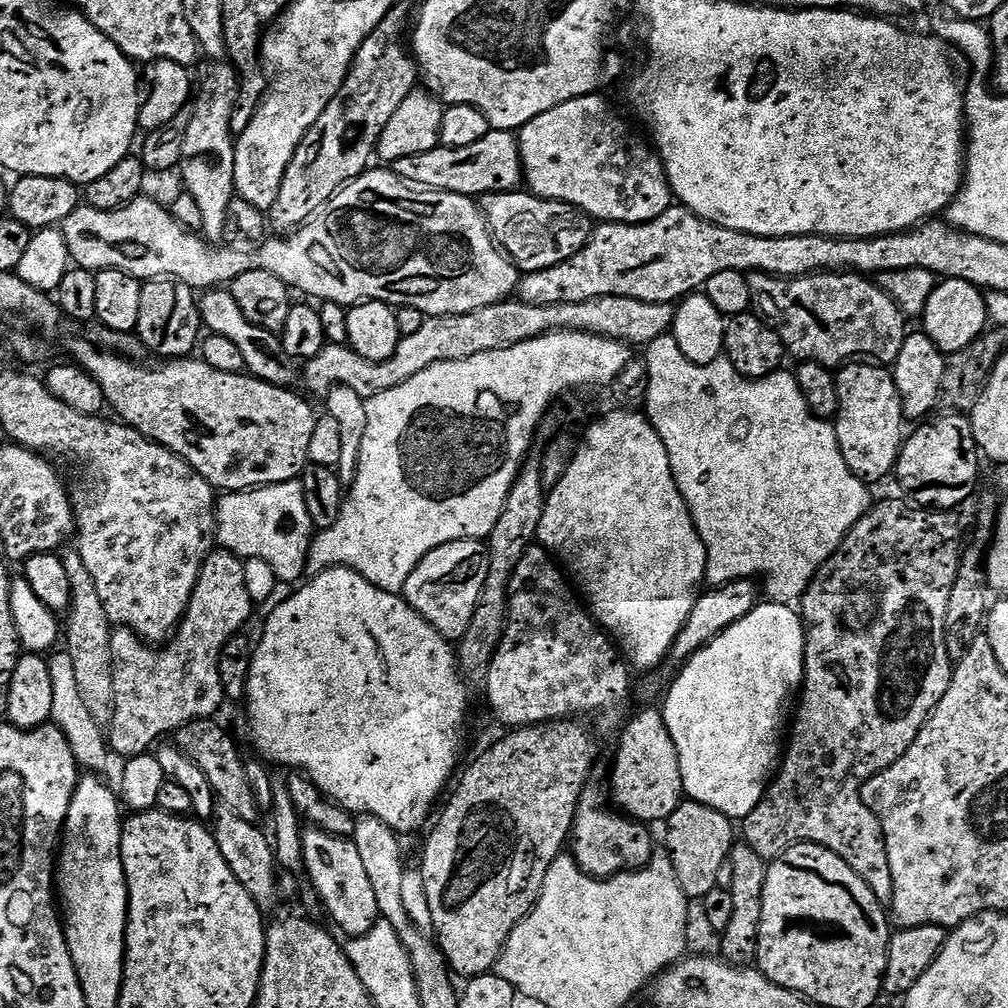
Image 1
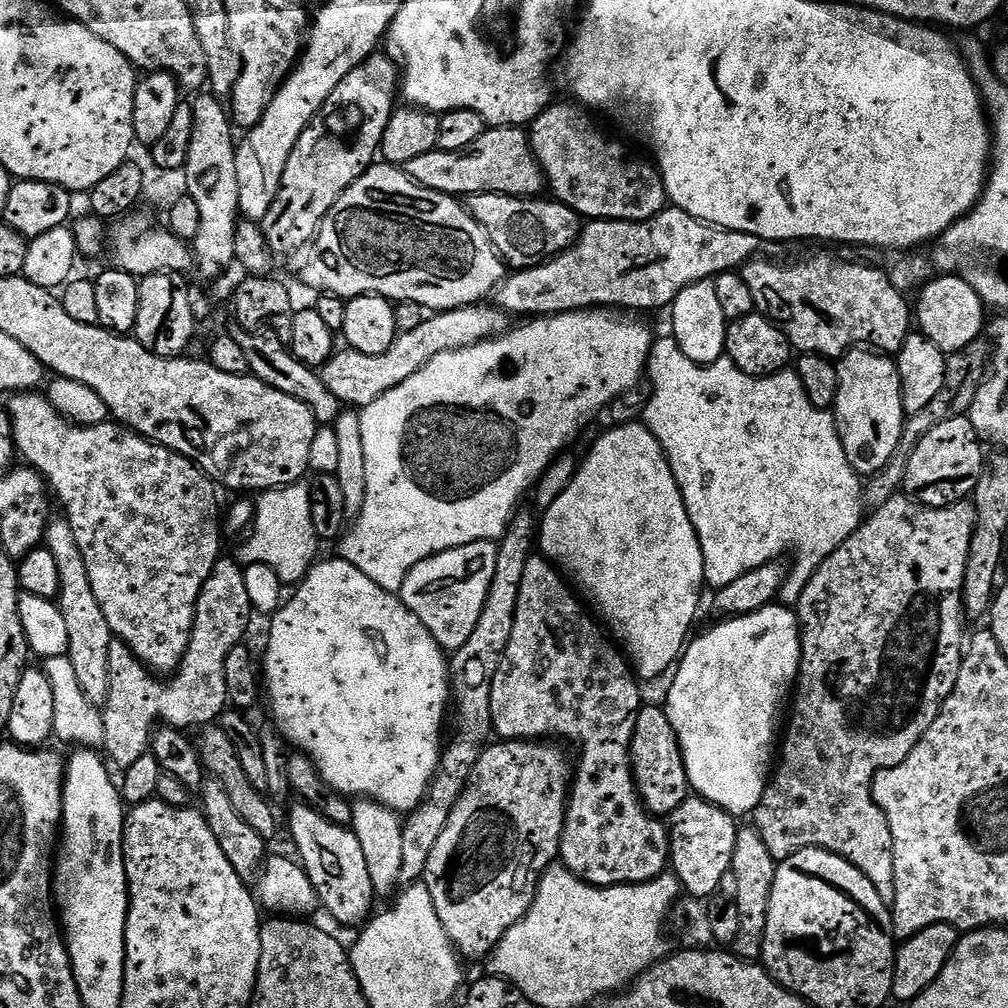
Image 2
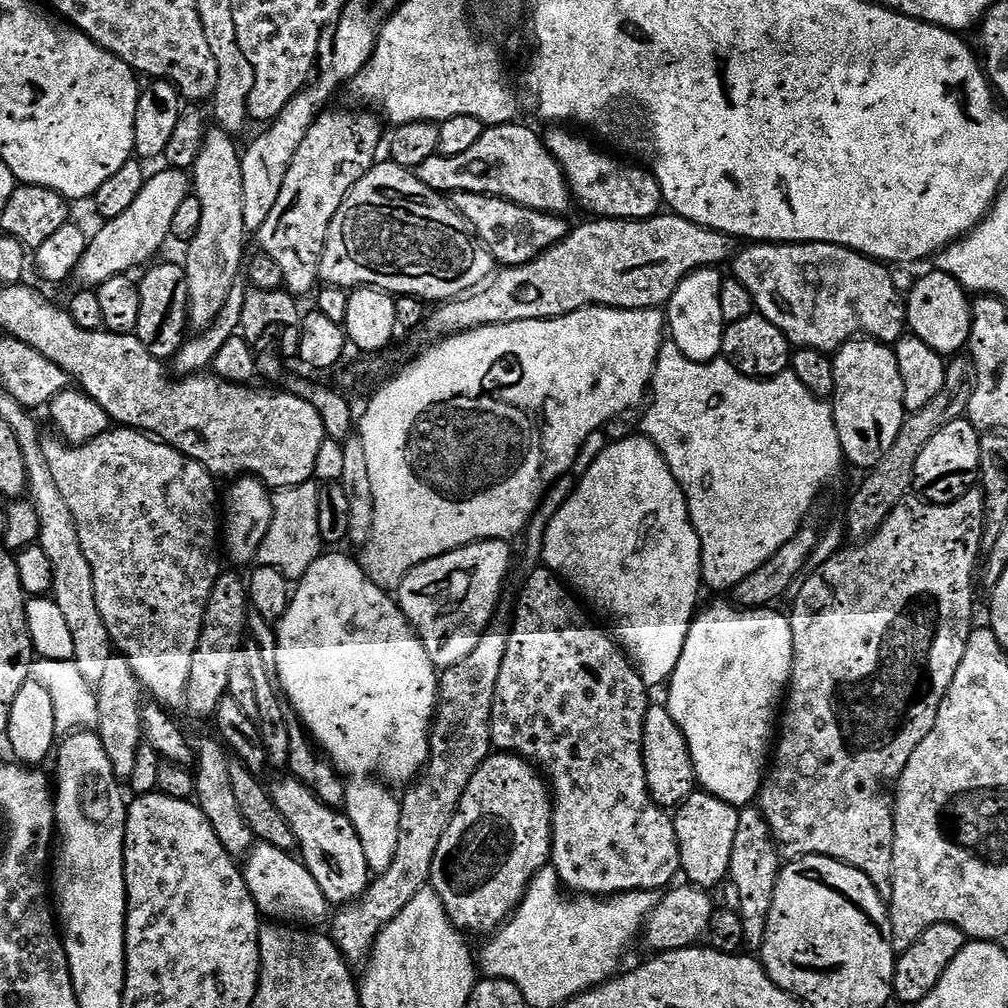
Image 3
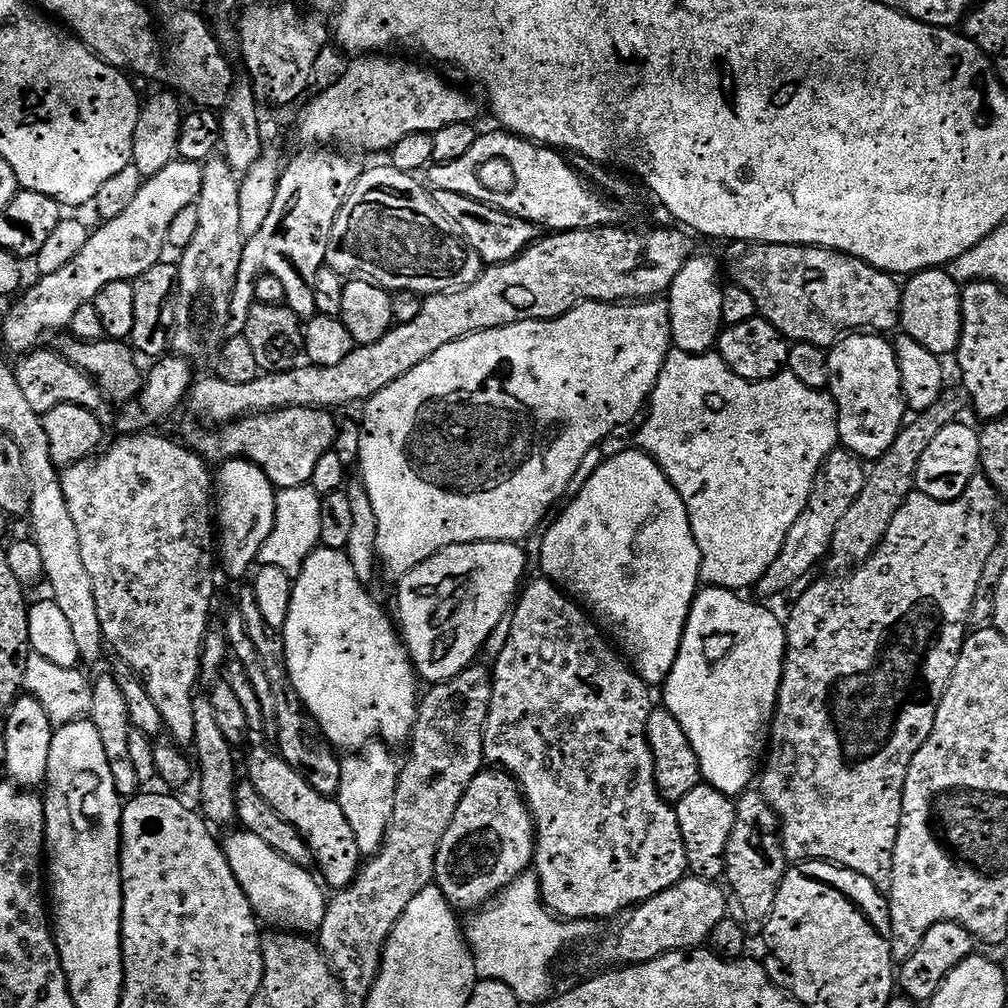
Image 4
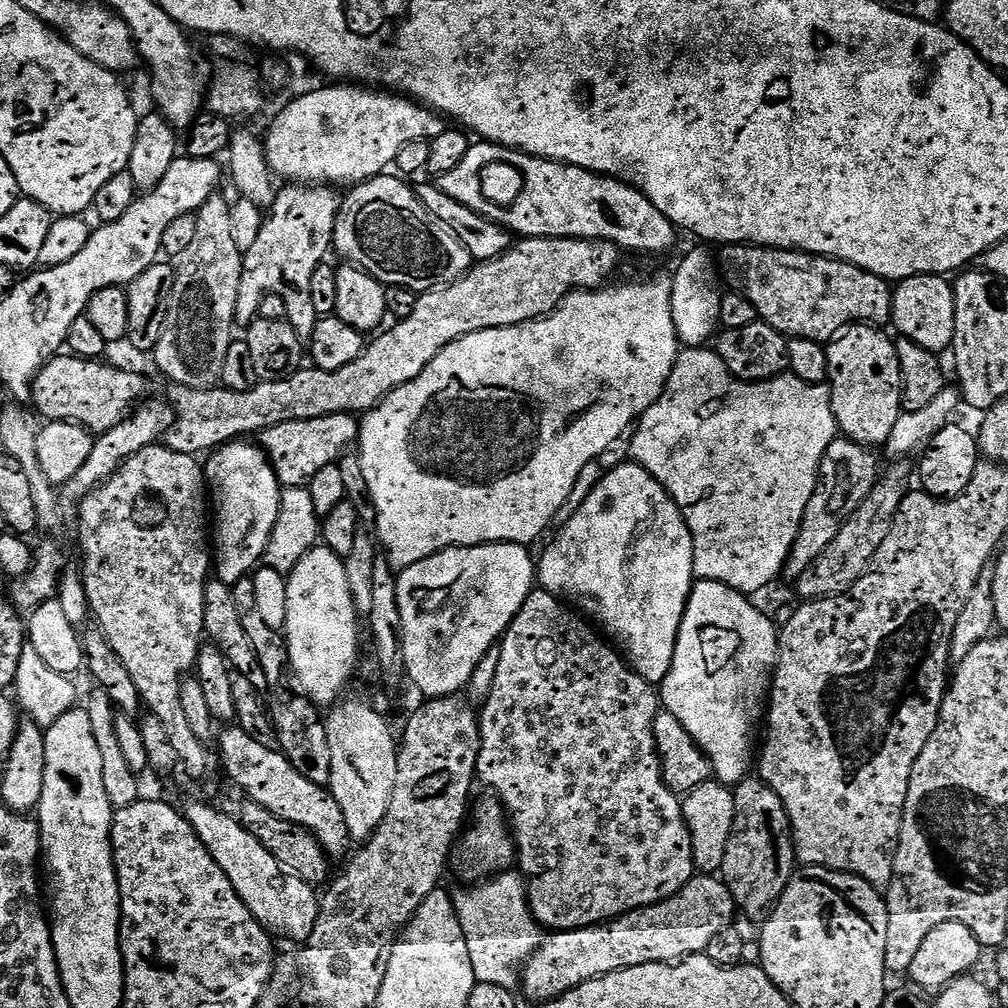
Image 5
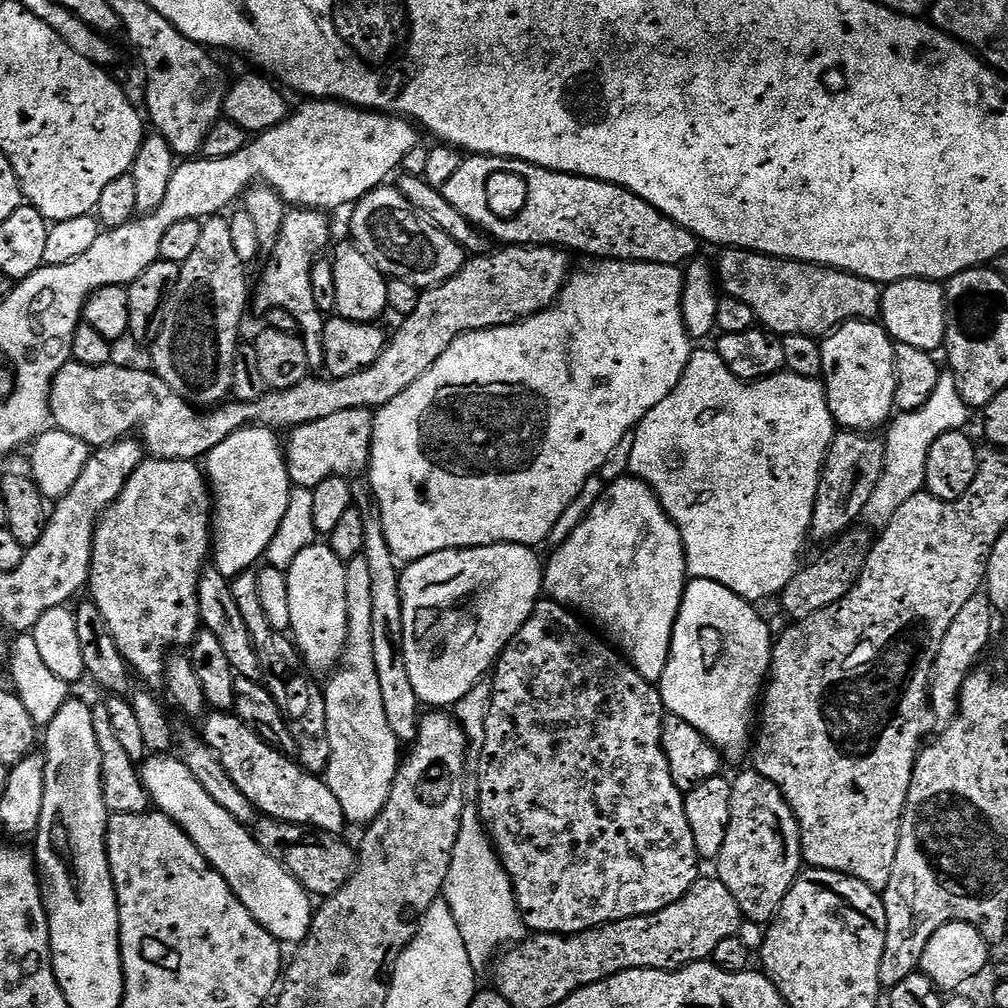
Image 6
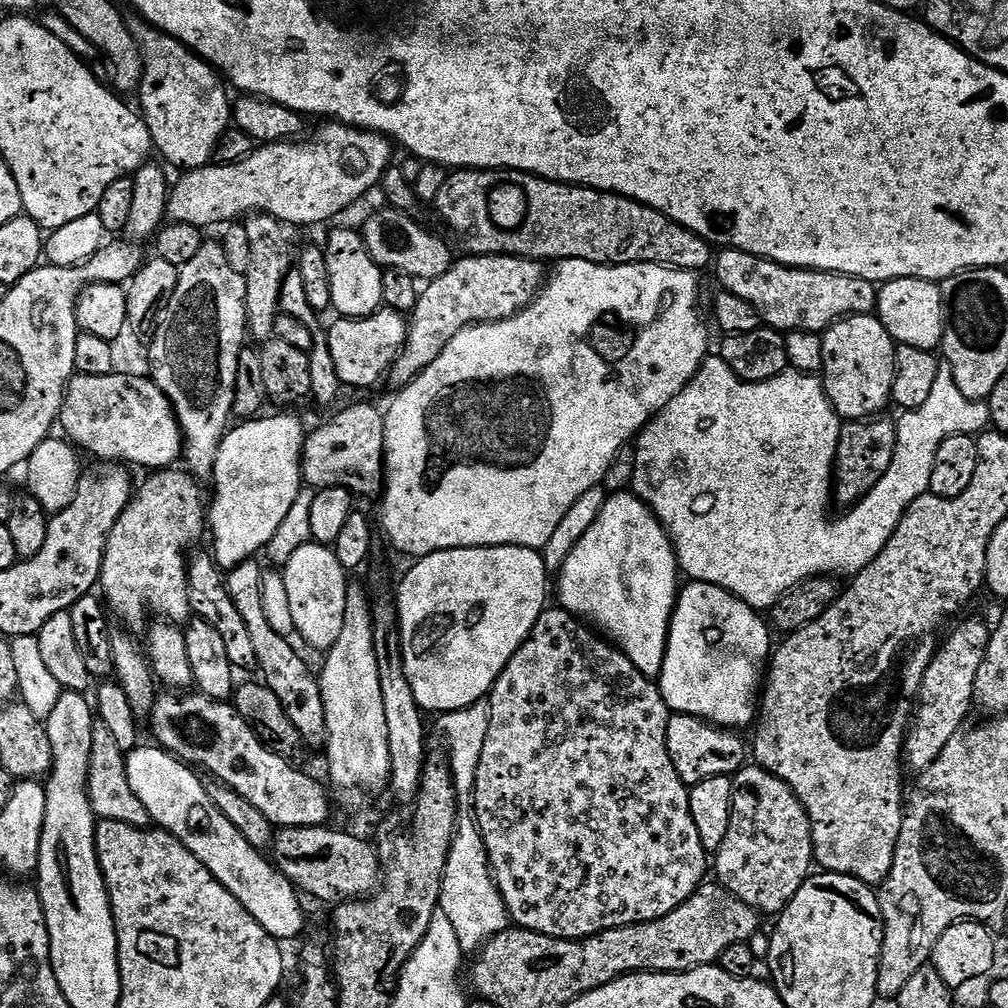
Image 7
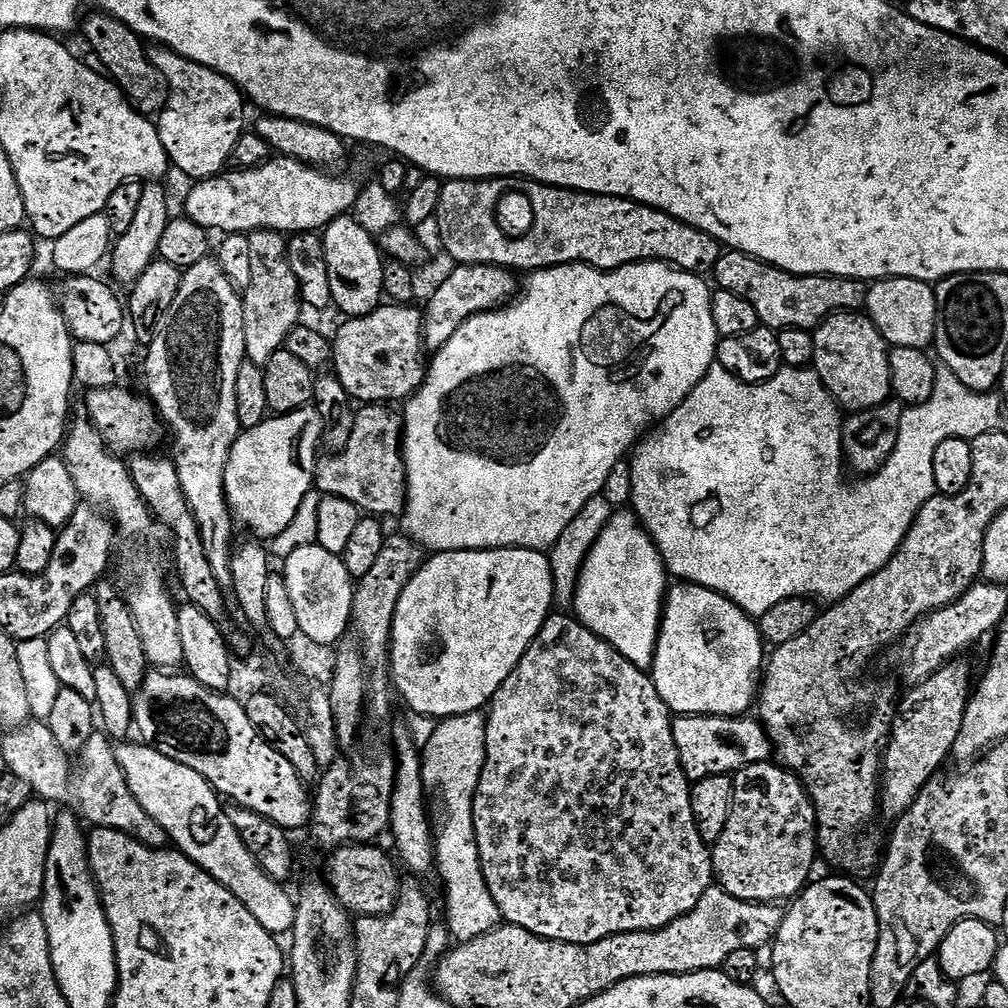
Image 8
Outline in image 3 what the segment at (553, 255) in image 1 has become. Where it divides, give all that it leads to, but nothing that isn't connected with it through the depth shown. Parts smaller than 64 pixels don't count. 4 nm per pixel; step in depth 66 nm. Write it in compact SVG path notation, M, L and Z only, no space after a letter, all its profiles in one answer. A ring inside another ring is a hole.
M454 192L451 193L450 203L452 209L466 221L474 235L484 243L484 247L487 248L493 261L500 266L513 268L519 264L530 262L534 258L538 258L547 248L553 248L555 244L562 242L568 237L570 231L570 224L564 221L563 215L530 210L526 206L518 206L514 202L503 200L497 196L483 196L473 192Z

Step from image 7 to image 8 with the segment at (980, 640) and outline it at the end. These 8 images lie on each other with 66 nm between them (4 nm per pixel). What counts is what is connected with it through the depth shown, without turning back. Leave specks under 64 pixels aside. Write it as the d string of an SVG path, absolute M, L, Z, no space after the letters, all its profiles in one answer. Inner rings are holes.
M957 658L944 664L930 678L915 685L912 692L904 701L899 701L896 718L892 722L892 736L888 740L888 747L884 749L882 765L882 795L878 800L878 808L891 818L899 818L918 798L918 794L941 771L944 763L949 763L952 747L958 738L958 730L962 730L962 718L966 714L966 706L970 695L969 689L964 689L964 675L968 668L963 659Z

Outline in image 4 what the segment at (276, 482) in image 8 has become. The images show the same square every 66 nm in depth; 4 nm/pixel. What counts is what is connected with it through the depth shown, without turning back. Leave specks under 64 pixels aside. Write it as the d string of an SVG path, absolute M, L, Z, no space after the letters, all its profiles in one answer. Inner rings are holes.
M226 460L217 468L220 469L214 472L214 520L218 525L218 560L223 575L225 572L228 576L247 577L250 569L259 561L262 546L266 538L270 538L270 530L274 530L277 489L273 488L264 471L249 460Z

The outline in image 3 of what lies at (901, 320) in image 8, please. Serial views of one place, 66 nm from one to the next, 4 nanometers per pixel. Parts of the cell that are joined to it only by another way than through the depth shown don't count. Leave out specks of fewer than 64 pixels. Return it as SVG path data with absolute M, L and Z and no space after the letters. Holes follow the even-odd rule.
M929 270L912 289L906 292L907 331L917 336L930 350L945 358L955 357L968 347L972 329L972 300L969 293L950 274Z

